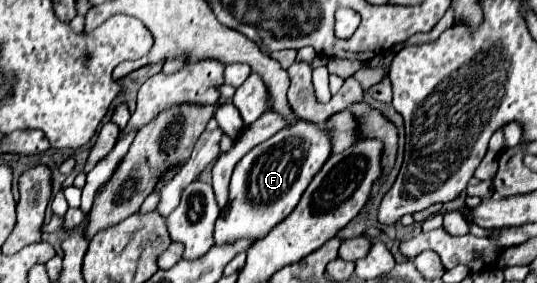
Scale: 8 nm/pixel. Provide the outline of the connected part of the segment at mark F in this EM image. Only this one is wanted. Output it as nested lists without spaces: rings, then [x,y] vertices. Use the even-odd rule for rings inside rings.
[[[297,121],[279,131],[265,143],[253,147],[235,167],[229,187],[231,205],[219,215],[215,225],[215,243],[233,243],[237,239],[261,239],[281,223],[299,203],[311,179],[319,173],[331,155],[331,135],[323,127]]]

